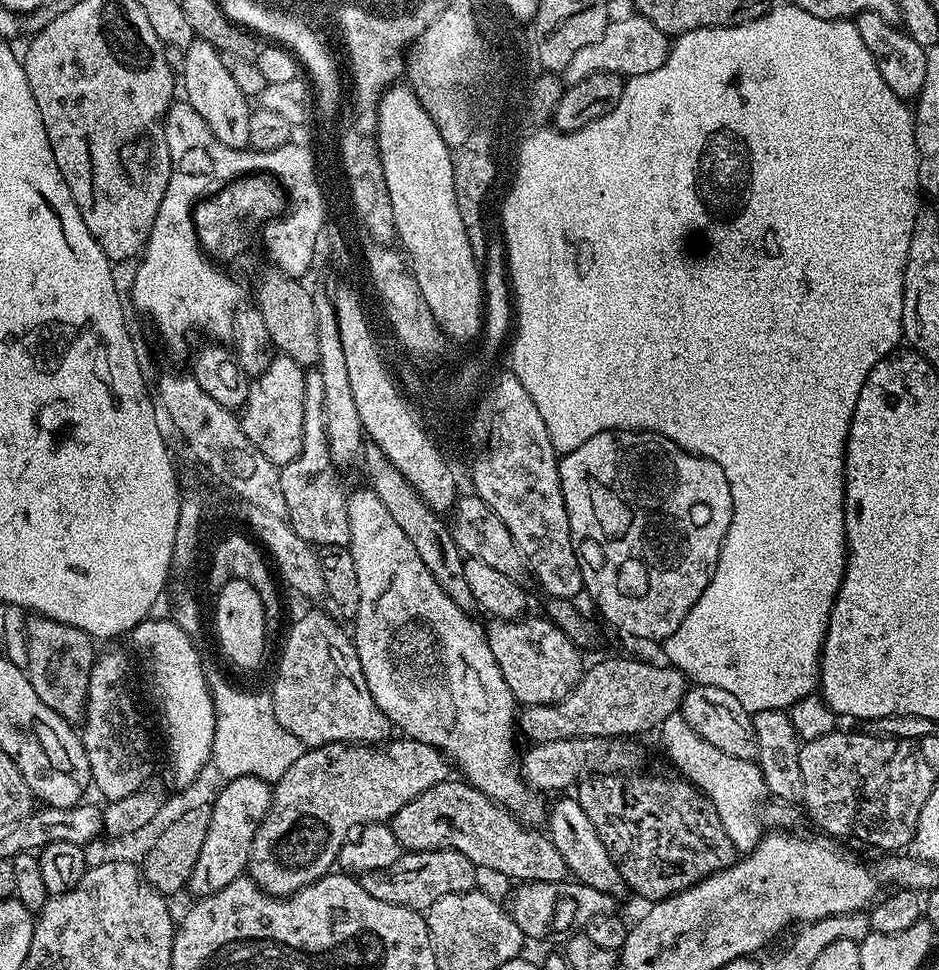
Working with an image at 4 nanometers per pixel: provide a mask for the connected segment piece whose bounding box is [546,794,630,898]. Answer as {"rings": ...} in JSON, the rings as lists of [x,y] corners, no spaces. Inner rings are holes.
{"rings":[[[564,794],[552,804],[548,812],[548,828],[546,835],[548,839],[558,846],[558,854],[562,854],[562,862],[566,862],[569,873],[581,884],[594,886],[594,890],[602,890],[606,894],[623,898],[629,895],[628,883],[618,874],[618,866],[610,858],[602,838],[598,838],[598,830],[594,830],[594,822],[586,818],[586,810],[582,810],[579,799],[575,795]],[[561,799],[561,800],[560,800]]]}

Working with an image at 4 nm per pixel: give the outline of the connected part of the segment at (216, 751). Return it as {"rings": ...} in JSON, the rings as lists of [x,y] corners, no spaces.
{"rings":[[[208,672],[208,689],[216,711],[214,726],[214,746],[212,747],[212,763],[218,766],[219,773],[225,781],[243,776],[262,778],[275,782],[298,762],[298,758],[306,751],[305,744],[289,730],[279,725],[272,709],[272,697],[260,692],[243,692],[240,688],[231,688],[228,680],[220,672]]]}

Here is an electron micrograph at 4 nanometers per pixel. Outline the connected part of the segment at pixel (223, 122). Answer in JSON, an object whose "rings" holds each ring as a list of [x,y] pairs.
{"rings":[[[199,38],[193,39],[192,45],[184,49],[186,66],[182,73],[182,92],[185,92],[186,102],[202,114],[206,126],[222,142],[231,148],[248,147],[250,138],[250,100],[238,90],[230,70],[226,70],[226,62],[220,51],[210,42]]]}

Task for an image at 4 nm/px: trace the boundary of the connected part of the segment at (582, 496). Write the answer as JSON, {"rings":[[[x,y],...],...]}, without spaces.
{"rings":[[[614,430],[594,434],[590,442],[582,442],[578,450],[563,453],[558,460],[560,466],[560,485],[562,498],[566,502],[566,514],[570,518],[570,534],[572,545],[576,547],[576,556],[580,559],[580,569],[584,579],[584,592],[586,596],[596,603],[596,608],[617,628],[628,636],[637,636],[640,640],[656,640],[663,642],[682,626],[686,614],[702,598],[702,590],[710,582],[714,570],[718,566],[720,547],[726,538],[726,530],[732,521],[732,495],[730,482],[726,482],[726,474],[722,474],[722,466],[718,462],[710,462],[701,456],[692,456],[683,452],[670,438],[660,436],[656,432],[627,432]]]}

